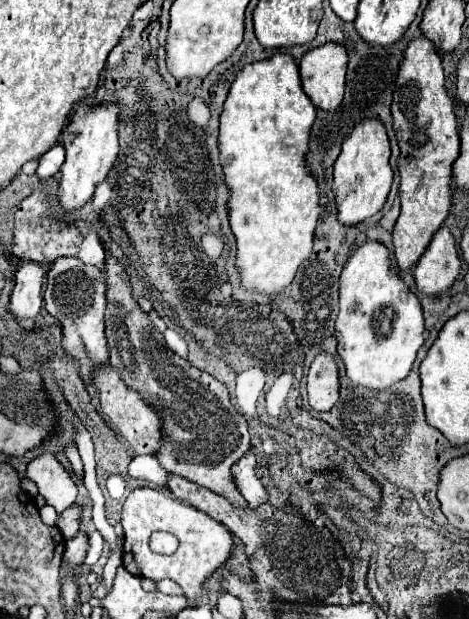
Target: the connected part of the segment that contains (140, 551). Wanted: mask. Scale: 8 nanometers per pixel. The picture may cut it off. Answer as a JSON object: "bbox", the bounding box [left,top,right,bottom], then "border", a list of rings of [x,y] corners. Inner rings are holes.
{"bbox":[121,486,235,600],"border":[[[145,486],[137,488],[129,494],[129,498],[123,504],[121,510],[121,524],[123,524],[123,566],[139,576],[139,578],[151,578],[151,580],[163,580],[171,578],[175,580],[189,600],[199,600],[205,592],[205,582],[209,576],[221,568],[235,550],[235,536],[219,524],[217,520],[209,518],[201,510],[187,506],[185,502],[179,502],[175,498],[169,498],[157,488]],[[155,530],[165,530],[177,536],[179,548],[171,556],[155,554],[149,548],[149,536]]]}

